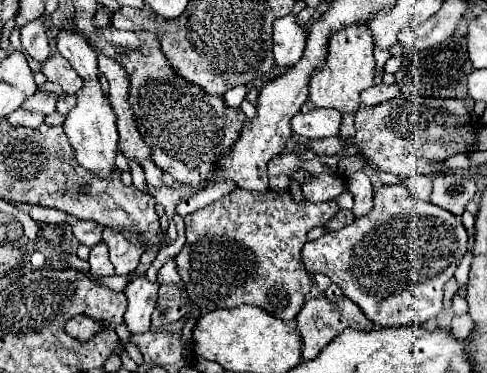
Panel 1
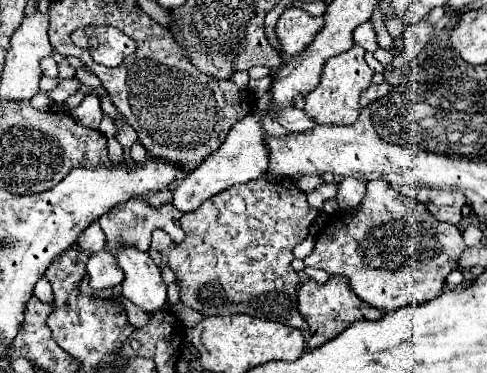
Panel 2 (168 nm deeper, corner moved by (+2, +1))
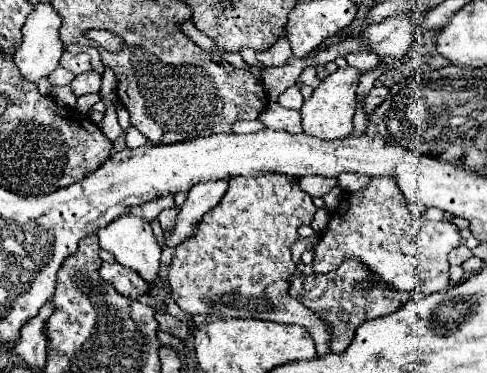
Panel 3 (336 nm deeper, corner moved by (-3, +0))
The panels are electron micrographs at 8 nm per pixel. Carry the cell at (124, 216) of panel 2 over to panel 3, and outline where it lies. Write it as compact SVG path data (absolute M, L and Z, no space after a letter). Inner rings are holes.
M161 197L161 199L155 199L155 201L149 201L149 203L143 203L143 205L137 205L137 207L129 207L129 215L137 215L145 221L155 221L159 217L159 213L163 209L169 209L169 207L175 207L173 203L173 197Z

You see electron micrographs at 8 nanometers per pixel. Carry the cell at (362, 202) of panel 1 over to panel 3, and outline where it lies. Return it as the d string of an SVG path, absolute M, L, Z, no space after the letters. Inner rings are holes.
M341 173L337 177L337 181L345 193L357 193L357 191L365 189L365 185L369 183L369 177L367 175L355 175L355 173Z

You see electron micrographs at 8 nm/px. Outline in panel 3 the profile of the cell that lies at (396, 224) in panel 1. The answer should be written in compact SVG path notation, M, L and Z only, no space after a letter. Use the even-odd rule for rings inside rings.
M373 177L365 191L349 193L331 213L329 225L315 245L313 269L335 271L343 259L357 259L393 291L435 293L449 287L447 255L463 243L457 225L413 215L405 195L389 177Z

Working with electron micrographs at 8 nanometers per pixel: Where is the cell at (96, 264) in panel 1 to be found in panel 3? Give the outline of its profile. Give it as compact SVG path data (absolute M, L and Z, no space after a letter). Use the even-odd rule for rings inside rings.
M117 261L103 263L99 269L99 275L109 285L113 285L117 293L121 293L125 297L137 297L137 295L143 295L147 291L147 287L145 287L147 283L133 269L123 267Z

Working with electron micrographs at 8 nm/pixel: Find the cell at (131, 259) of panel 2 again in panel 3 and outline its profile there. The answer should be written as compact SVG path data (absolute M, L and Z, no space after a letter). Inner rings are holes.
M123 215L117 217L113 223L109 223L107 227L103 227L101 231L97 231L99 235L99 245L101 249L113 253L115 261L131 267L133 271L137 271L141 275L141 279L147 281L149 291L155 291L159 287L159 259L161 259L161 247L155 241L155 235L151 231L151 225L145 219L133 217L133 215Z

